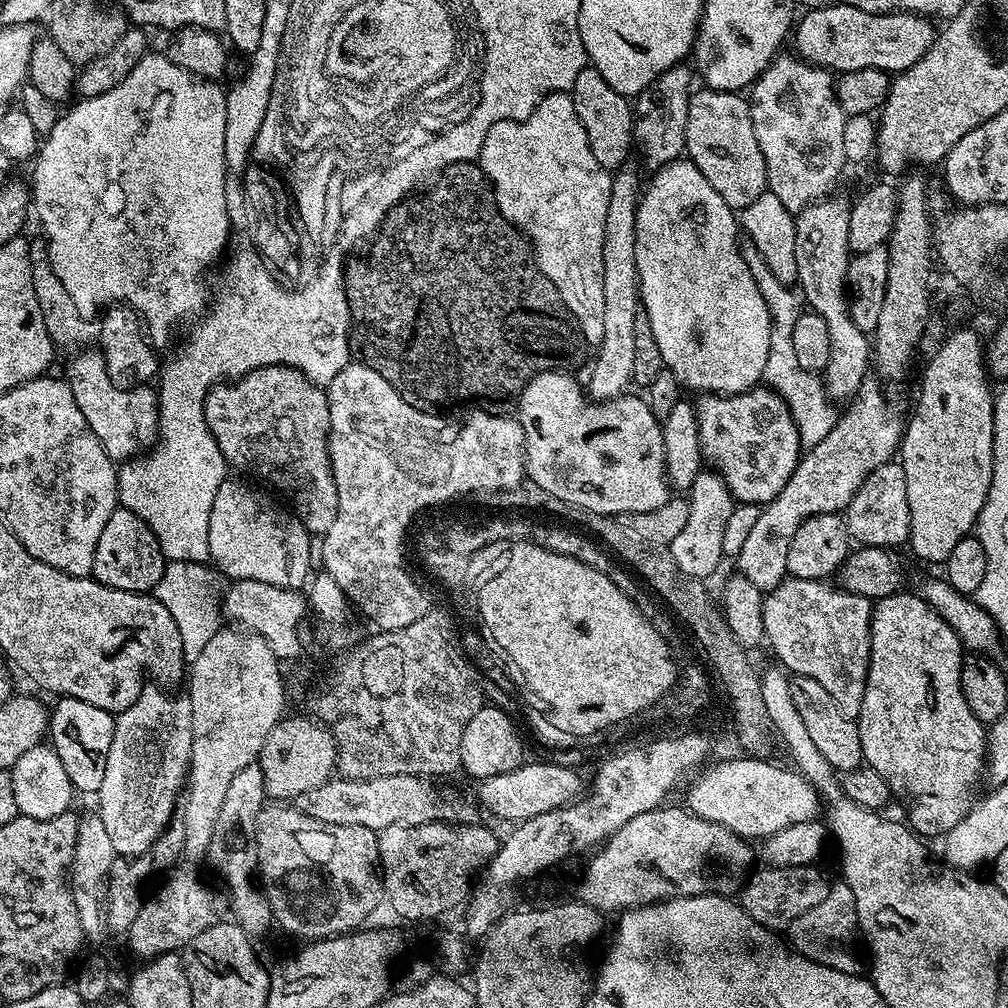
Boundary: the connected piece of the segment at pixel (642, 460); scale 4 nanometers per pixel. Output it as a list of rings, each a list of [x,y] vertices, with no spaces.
[[[564,370],[539,372],[539,374],[518,393],[518,401],[520,400],[518,419],[524,431],[524,470],[527,479],[532,480],[538,486],[542,486],[542,490],[546,490],[546,494],[554,494],[554,498],[566,502],[571,507],[585,508],[591,512],[597,512],[603,516],[611,516],[613,518],[620,518],[625,514],[631,514],[633,512],[654,510],[658,506],[665,504],[670,498],[670,485],[664,470],[664,430],[661,421],[654,418],[652,408],[648,405],[647,399],[640,397],[639,400],[636,396],[621,394],[615,396],[613,400],[590,402],[585,389],[582,387],[581,381],[579,384],[572,376],[575,375],[569,374]]]

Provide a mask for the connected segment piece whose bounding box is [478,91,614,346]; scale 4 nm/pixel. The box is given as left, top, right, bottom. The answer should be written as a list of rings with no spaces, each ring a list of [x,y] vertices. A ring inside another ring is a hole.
[[[567,91],[551,92],[540,99],[535,110],[524,120],[503,120],[495,124],[490,134],[486,134],[478,163],[492,183],[498,210],[502,210],[506,219],[528,237],[542,274],[558,286],[558,294],[562,294],[566,306],[576,315],[584,332],[585,345],[600,345],[604,332],[602,317],[606,311],[602,298],[602,246],[614,176],[601,166],[598,158],[594,158],[586,130],[582,130],[582,122],[578,122],[578,110],[574,110],[571,95]]]

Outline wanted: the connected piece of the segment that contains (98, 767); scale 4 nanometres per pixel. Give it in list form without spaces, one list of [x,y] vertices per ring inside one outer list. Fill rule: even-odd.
[[[61,696],[55,702],[57,704],[52,704],[50,708],[51,747],[55,748],[58,758],[62,758],[62,766],[77,793],[99,793],[102,778],[106,778],[106,758],[110,742],[114,742],[116,721],[113,713],[69,696]]]

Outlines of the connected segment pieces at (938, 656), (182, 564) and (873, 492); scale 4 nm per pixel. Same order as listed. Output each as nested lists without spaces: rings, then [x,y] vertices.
[[[901,590],[894,593],[893,596],[887,596],[873,603],[868,677],[866,678],[866,688],[862,694],[860,719],[856,721],[858,734],[862,738],[864,764],[869,768],[878,770],[878,774],[882,774],[882,778],[886,778],[893,797],[899,798],[901,796],[908,803],[907,823],[913,832],[924,838],[929,838],[928,836],[943,837],[954,826],[958,826],[958,822],[962,822],[962,818],[966,818],[966,814],[971,810],[974,803],[972,787],[975,786],[980,772],[982,776],[982,769],[986,764],[986,728],[970,710],[970,706],[966,706],[966,698],[962,694],[962,686],[960,685],[960,664],[965,655],[965,649],[962,647],[960,639],[957,638],[956,631],[919,594],[912,593],[911,596],[907,590]]]
[[[174,560],[165,563],[164,573],[154,590],[157,600],[170,610],[170,618],[178,626],[178,634],[182,634],[184,659],[193,662],[202,653],[210,638],[222,628],[222,604],[218,599],[218,592],[212,589],[212,576],[208,573],[207,563],[195,564],[185,560]]]
[[[898,462],[878,466],[854,494],[846,509],[849,537],[866,548],[899,549],[908,544],[910,534],[910,502],[906,502],[906,474]]]

